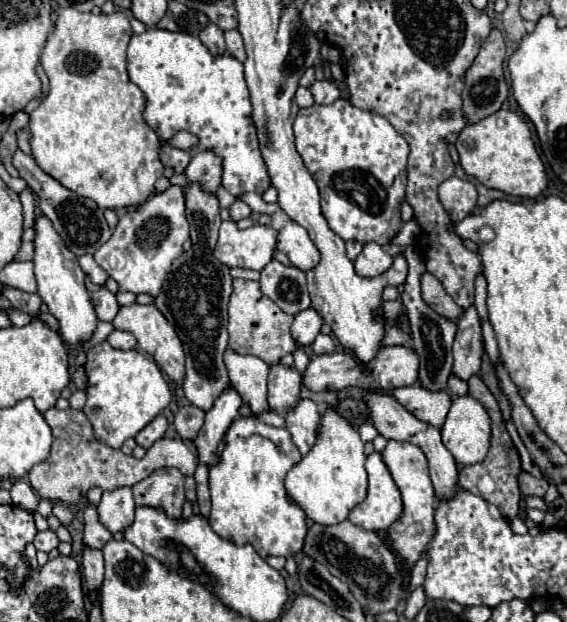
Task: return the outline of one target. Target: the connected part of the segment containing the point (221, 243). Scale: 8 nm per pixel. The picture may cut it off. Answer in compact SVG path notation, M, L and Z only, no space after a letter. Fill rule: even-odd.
M222 221L214 255L228 267L262 271L274 259L276 237L278 229L272 225L256 223L240 231L234 221Z

